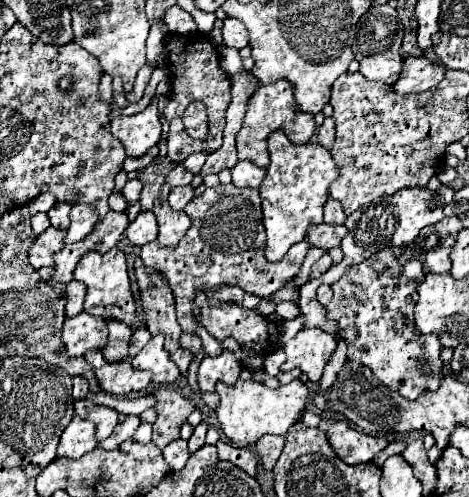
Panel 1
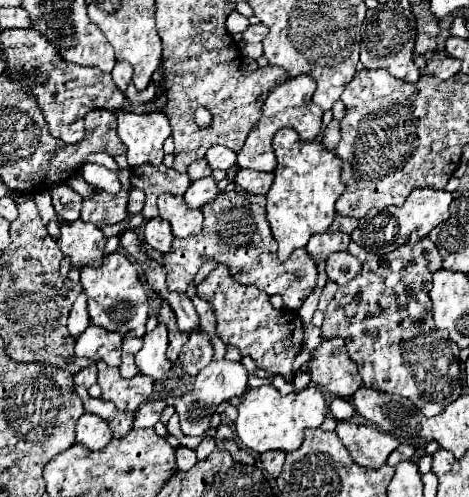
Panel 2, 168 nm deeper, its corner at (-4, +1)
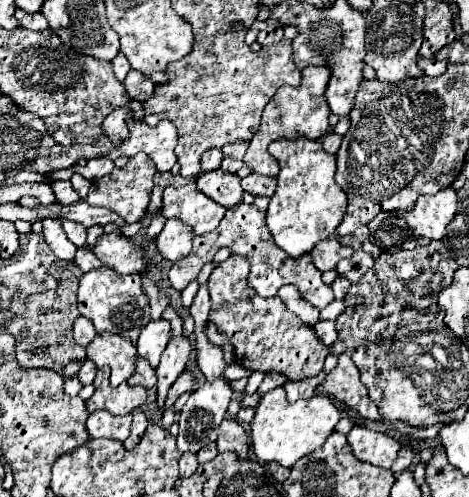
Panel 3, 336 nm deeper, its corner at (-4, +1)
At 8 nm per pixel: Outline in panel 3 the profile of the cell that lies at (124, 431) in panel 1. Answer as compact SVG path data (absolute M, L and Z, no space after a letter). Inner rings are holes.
M183 372L183 374L177 378L177 382L169 388L169 396L167 396L167 400L165 400L163 412L173 406L173 402L177 400L177 396L181 396L183 392L189 392L191 388L193 388L193 374L191 374L191 372Z

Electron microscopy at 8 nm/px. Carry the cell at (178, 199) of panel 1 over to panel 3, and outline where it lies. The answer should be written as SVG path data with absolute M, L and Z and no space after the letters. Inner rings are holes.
M213 170L213 172L205 172L199 176L197 180L197 190L201 190L205 196L209 196L211 200L215 200L221 206L235 206L241 202L241 184L239 178L235 174Z

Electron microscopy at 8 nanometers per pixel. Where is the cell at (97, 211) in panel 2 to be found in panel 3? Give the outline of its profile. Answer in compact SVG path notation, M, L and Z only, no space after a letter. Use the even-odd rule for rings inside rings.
M135 154L133 158L129 158L125 168L113 168L107 176L95 180L89 188L87 194L87 202L93 206L105 206L113 212L117 212L125 222L137 222L143 218L147 202L149 202L149 194L153 188L153 174L155 174L155 166L151 162L151 158L147 158L145 154Z

